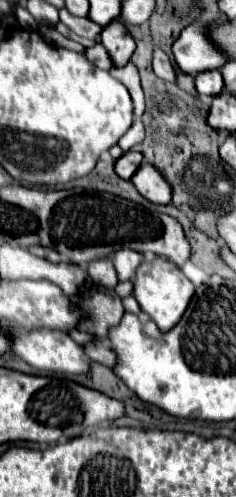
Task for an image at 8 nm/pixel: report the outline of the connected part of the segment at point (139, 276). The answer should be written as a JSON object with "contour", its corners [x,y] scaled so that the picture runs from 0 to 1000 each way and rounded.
{"contour":[[[665,519],[665,523],[640,523],[640,527],[606,527],[581,539],[572,559],[564,559],[564,596],[589,612],[589,620],[665,652],[665,660],[682,668],[716,668],[716,660],[733,660],[742,648],[767,644],[775,628],[801,616],[818,584],[826,584],[826,575],[708,519]]]}

